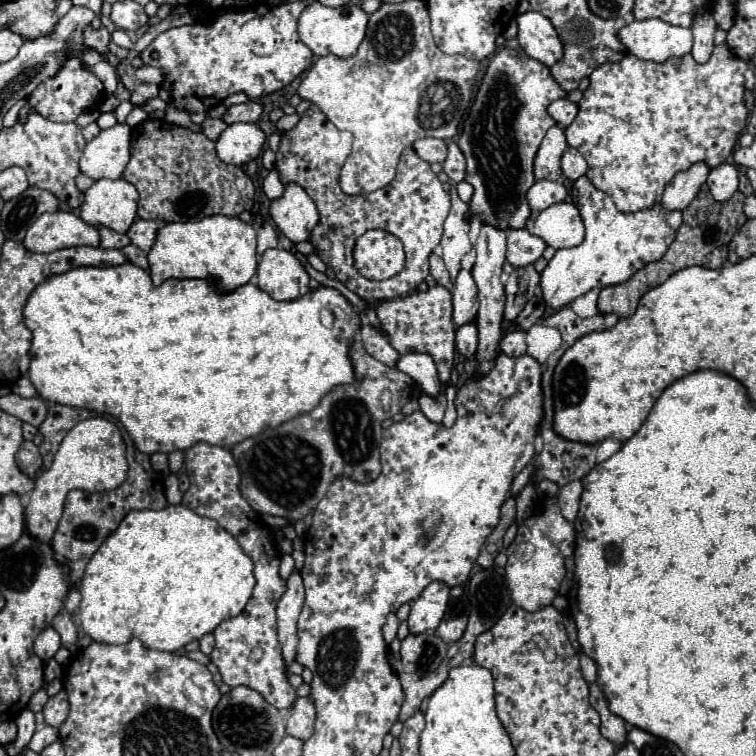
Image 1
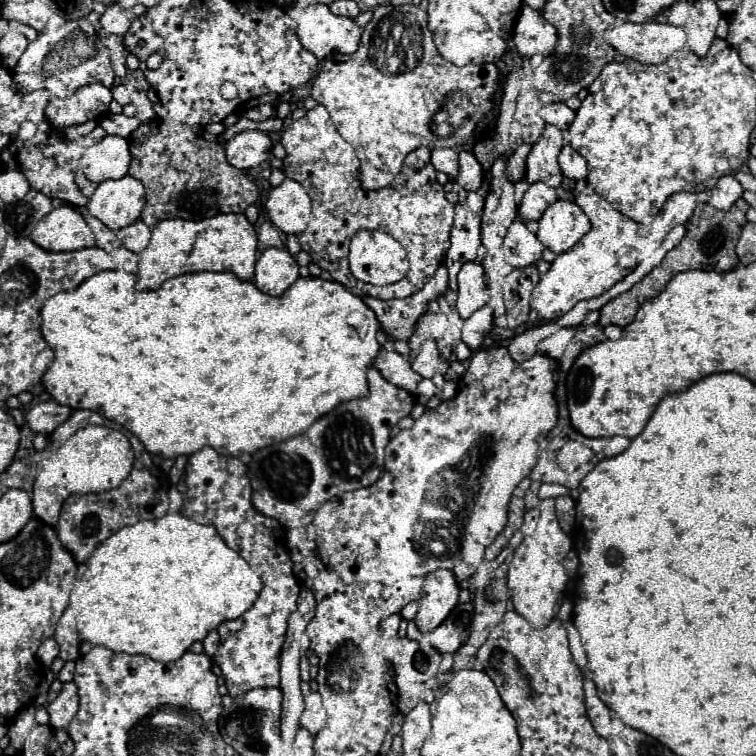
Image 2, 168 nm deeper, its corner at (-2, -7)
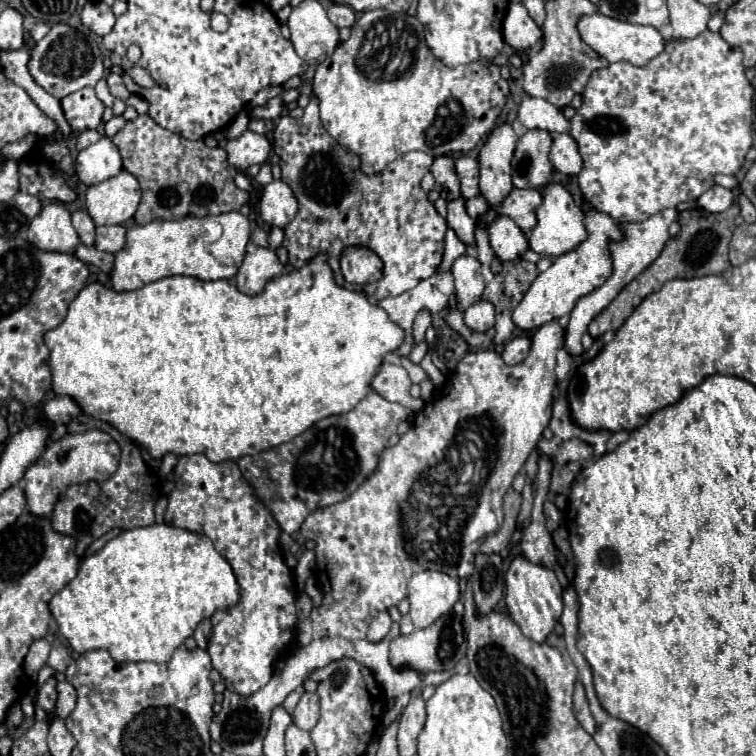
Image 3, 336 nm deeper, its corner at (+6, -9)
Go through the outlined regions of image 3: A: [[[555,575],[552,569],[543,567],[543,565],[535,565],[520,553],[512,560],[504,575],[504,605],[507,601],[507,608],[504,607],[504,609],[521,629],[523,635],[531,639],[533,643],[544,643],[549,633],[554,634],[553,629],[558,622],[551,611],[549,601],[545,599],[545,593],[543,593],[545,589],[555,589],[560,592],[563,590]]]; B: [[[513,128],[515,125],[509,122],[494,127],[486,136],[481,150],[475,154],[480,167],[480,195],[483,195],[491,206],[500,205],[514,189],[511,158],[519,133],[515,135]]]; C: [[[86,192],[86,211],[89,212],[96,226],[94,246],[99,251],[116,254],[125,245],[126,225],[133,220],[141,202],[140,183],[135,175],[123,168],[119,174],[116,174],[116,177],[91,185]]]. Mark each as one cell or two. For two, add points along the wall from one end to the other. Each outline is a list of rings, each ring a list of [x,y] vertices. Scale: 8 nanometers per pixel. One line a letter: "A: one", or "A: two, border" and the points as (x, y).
A: one
B: one
C: two, border (125, 225), (122, 223), (96, 226)

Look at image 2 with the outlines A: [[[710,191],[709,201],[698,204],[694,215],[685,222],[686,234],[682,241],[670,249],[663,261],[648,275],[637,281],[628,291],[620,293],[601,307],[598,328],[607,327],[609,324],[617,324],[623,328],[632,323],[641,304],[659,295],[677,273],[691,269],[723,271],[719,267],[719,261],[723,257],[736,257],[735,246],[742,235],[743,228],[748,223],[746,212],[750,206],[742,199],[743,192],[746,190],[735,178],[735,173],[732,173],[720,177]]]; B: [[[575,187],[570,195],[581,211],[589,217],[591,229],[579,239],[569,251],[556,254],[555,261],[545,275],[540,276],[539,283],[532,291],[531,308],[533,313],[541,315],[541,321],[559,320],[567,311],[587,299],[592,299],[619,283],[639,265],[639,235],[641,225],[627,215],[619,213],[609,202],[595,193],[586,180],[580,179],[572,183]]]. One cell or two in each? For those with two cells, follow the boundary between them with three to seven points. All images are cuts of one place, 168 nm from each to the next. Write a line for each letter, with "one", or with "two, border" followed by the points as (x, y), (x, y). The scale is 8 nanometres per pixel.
A: two, border (741, 198), (726, 209), (712, 206), (708, 201)
B: one

